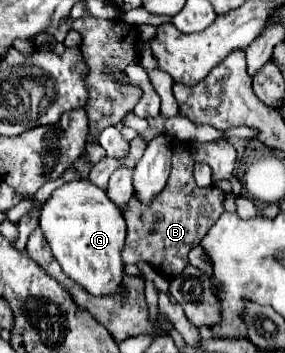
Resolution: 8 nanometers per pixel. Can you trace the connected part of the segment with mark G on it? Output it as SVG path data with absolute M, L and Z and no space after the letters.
M73 180L57 188L41 208L39 226L53 250L53 256L73 282L93 296L119 294L123 300L127 298L123 286L125 264L121 260L127 226L121 210L107 198L105 190L95 188L89 180Z

